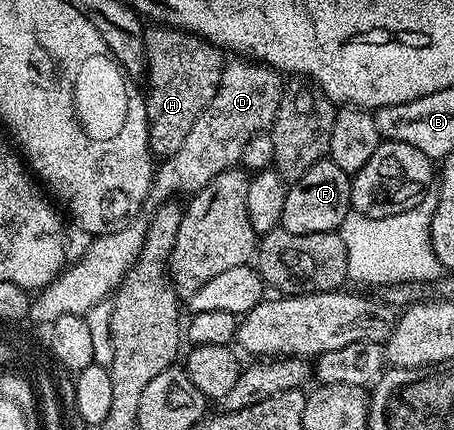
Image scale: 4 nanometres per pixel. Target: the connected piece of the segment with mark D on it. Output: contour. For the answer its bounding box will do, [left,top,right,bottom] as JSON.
[152,59,284,203]

